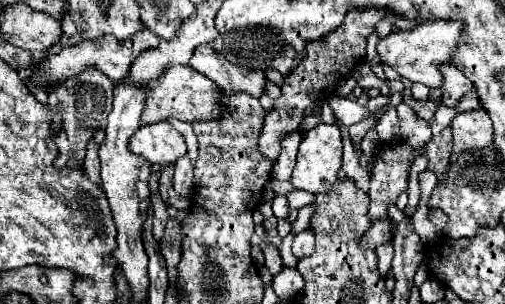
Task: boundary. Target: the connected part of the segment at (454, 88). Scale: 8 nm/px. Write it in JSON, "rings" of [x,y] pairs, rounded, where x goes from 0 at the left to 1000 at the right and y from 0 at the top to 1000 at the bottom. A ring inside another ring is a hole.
{"rings":[[[895,207],[875,214],[875,247],[879,247],[879,286],[875,286],[875,332],[887,352],[907,352],[907,339],[915,332],[919,313],[927,313],[927,299],[935,299],[935,266]]]}

